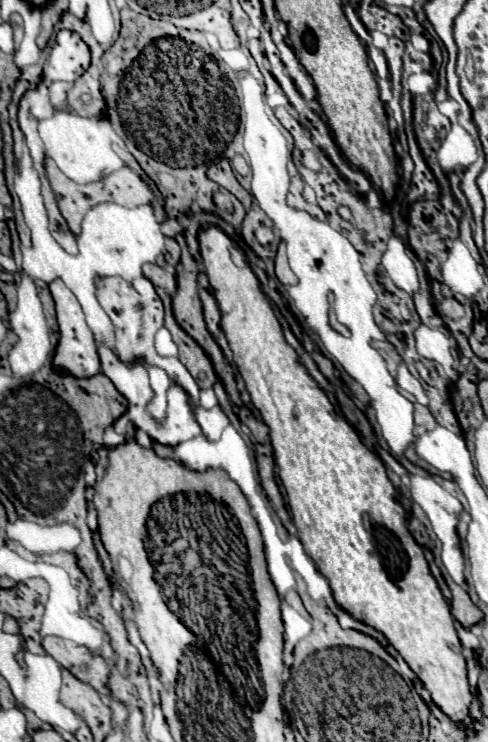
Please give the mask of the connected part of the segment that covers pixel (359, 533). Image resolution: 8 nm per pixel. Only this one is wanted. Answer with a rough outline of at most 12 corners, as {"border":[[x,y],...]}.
{"border":[[198,240],[306,554],[452,722],[450,608],[382,460],[286,344],[250,266]]}

